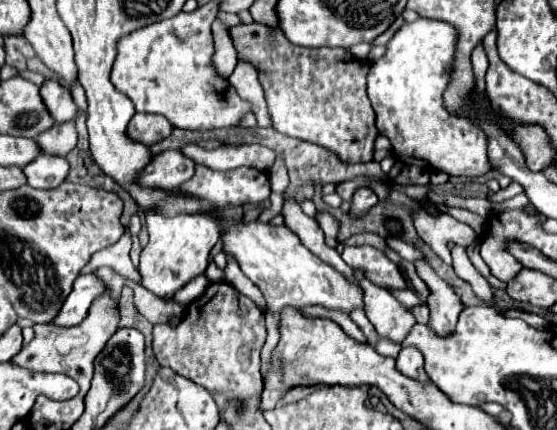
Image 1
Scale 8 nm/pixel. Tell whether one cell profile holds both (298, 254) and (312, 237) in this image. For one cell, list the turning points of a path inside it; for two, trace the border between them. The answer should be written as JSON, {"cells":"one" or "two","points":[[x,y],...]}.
{"cells":"two","points":[[285,225],[299,236],[299,240],[313,254],[319,256],[327,264],[330,264],[337,272],[344,274],[351,280],[356,280]]}

